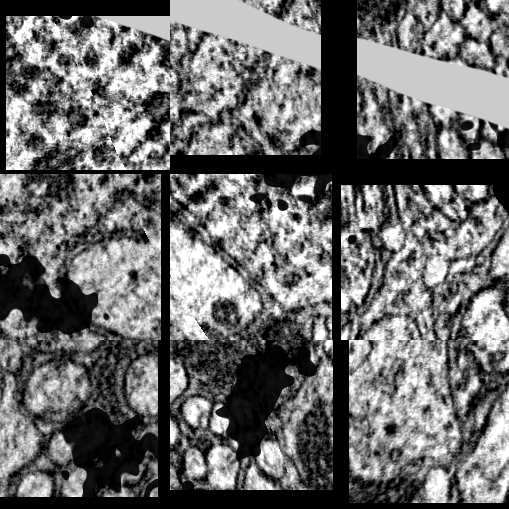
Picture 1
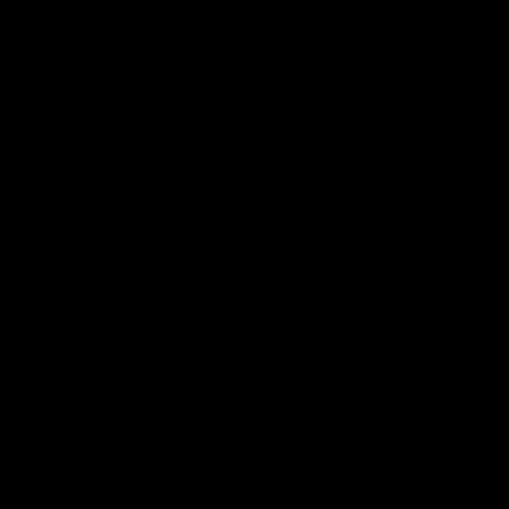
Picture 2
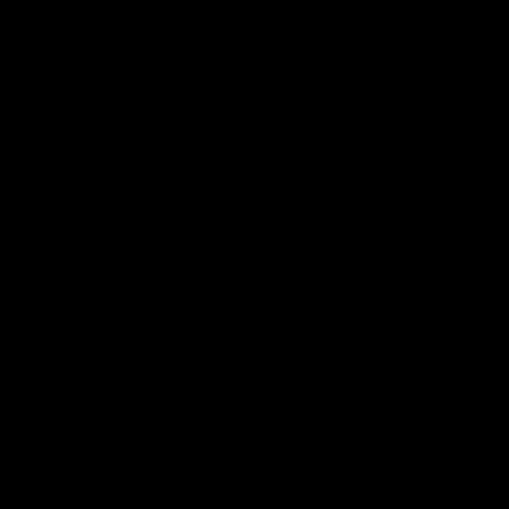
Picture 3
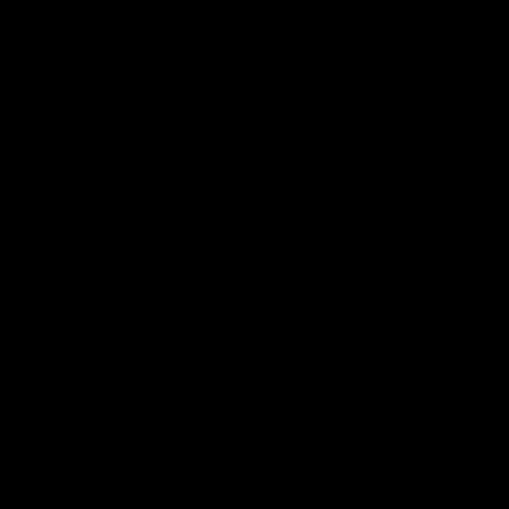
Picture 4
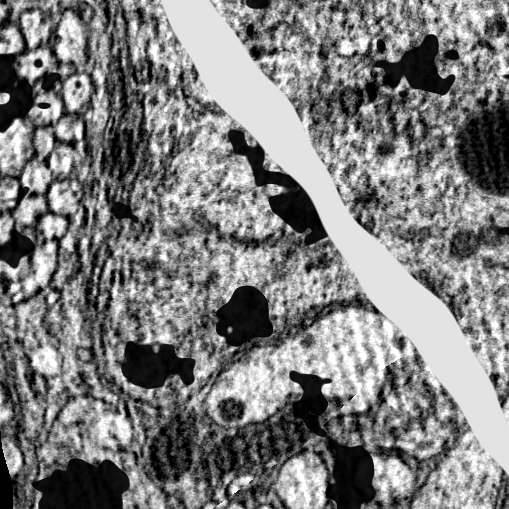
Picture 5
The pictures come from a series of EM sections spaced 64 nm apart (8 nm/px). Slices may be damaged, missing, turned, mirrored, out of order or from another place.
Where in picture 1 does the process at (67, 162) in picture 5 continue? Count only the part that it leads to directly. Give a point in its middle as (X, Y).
(451, 1)

